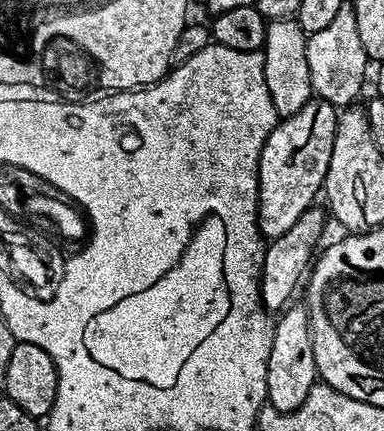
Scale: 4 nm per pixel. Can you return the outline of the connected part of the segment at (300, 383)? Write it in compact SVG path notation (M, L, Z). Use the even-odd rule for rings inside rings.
M294 303L277 318L274 326L272 355L268 355L268 379L266 380L268 405L276 411L290 413L304 403L318 380L316 355L312 351L312 335L310 320L306 317L306 306L302 303L298 305Z

